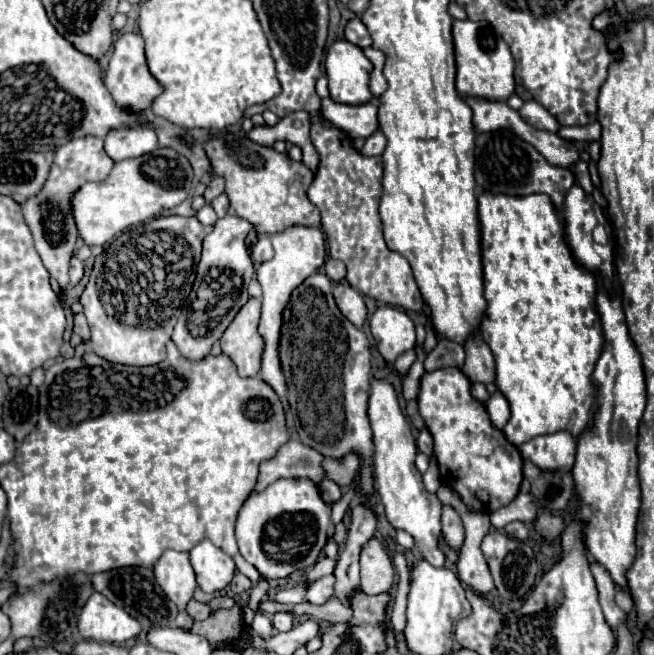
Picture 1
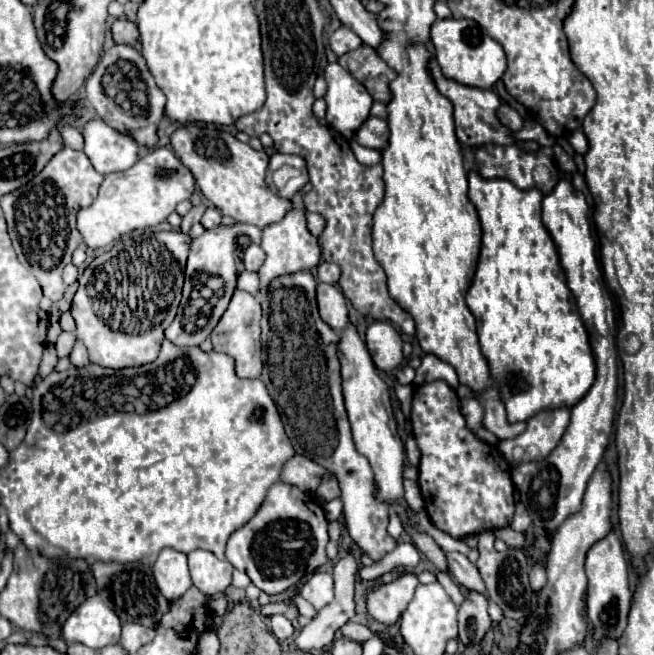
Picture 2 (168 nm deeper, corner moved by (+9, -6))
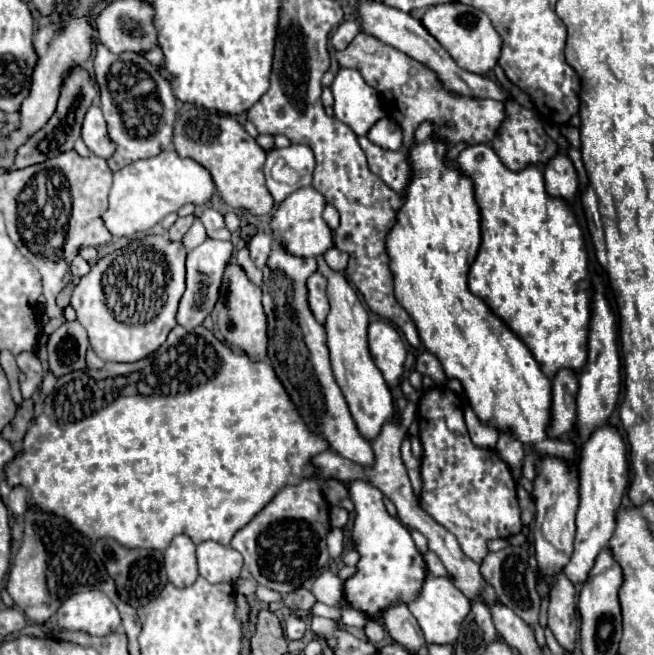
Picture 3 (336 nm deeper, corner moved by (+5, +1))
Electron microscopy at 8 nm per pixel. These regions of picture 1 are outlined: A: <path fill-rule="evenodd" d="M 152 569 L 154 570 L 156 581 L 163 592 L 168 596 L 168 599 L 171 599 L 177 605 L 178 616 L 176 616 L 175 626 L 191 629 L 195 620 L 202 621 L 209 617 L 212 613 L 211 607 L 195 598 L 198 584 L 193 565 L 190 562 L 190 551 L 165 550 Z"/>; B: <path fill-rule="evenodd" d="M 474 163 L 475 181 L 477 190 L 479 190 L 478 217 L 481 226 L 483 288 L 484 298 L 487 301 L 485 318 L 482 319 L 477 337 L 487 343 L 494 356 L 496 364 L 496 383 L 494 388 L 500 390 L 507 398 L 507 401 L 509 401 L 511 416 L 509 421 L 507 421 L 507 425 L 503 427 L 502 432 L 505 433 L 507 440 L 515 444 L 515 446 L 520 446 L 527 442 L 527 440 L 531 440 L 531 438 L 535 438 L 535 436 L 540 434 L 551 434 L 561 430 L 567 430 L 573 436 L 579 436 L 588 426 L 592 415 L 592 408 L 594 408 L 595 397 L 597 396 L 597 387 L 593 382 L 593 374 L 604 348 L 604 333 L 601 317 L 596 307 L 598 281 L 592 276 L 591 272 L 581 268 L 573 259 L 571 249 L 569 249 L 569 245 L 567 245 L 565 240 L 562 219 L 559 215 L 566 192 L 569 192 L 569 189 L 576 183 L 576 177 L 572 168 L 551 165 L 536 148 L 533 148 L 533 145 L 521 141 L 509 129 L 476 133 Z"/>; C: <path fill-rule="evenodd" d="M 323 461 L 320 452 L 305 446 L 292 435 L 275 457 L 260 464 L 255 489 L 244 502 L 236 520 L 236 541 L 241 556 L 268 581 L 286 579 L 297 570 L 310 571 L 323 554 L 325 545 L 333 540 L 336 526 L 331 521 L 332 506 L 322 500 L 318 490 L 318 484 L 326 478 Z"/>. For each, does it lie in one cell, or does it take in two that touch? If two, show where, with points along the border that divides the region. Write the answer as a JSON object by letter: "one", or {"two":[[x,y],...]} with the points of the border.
{"A":{"two":[[194,598],[186,604],[185,610],[195,619]]},"B":{"two":[[479,192],[486,190],[493,193],[511,195],[541,192],[549,197],[558,211]]},"C":{"two":[[317,485],[306,477],[280,477],[259,491],[253,491]]}}

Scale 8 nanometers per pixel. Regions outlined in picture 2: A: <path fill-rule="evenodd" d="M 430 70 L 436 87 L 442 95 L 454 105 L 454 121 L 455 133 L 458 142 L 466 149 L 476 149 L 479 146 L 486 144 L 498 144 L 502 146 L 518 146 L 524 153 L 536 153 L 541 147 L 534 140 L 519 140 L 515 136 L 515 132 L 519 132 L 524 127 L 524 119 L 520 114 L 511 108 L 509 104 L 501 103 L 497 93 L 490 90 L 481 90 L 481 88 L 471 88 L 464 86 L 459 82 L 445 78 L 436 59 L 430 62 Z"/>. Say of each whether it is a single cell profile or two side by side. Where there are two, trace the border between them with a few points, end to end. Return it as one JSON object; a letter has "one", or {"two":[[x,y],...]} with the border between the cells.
{"A":{"two":[[501,103],[497,110],[497,117],[514,132]]}}

